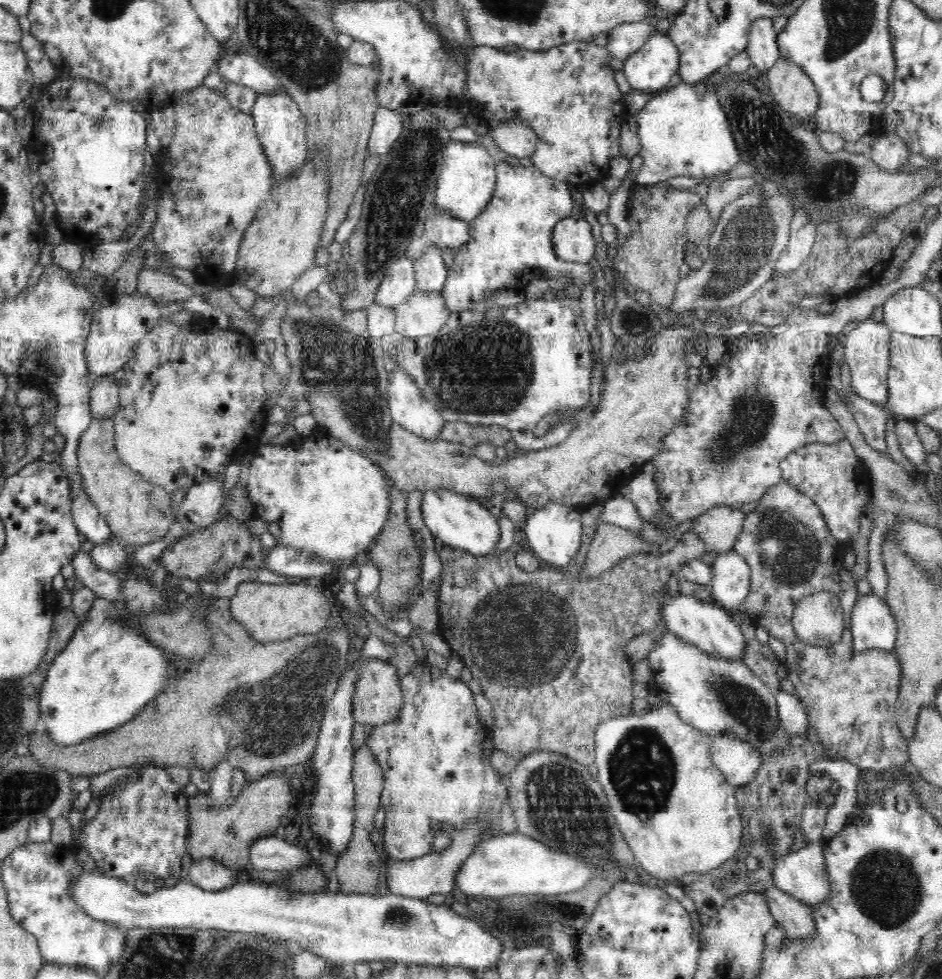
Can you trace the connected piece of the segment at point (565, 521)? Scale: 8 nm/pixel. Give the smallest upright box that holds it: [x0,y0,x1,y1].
[522,503,583,568]

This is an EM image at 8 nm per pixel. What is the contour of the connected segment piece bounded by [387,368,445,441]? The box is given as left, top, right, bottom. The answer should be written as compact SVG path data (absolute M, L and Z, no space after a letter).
M396 368L389 375L387 399L393 422L423 439L438 441L437 434L445 420L423 396L412 376Z

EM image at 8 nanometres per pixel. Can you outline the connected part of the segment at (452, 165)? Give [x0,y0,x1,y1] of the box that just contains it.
[434,141,497,223]

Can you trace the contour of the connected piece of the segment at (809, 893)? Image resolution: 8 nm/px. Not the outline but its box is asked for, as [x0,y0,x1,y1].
[771,839,831,906]

